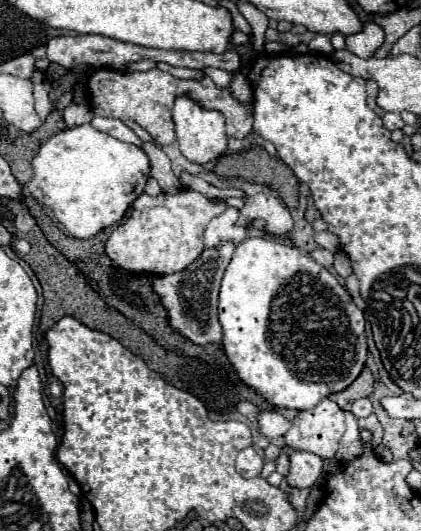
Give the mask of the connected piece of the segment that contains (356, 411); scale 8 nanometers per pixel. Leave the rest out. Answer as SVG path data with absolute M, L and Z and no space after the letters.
M356 399L352 403L352 415L358 417L358 419L372 415L372 403L370 403L370 399Z

